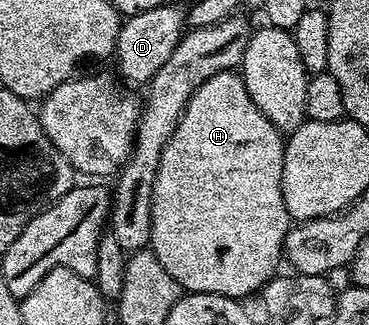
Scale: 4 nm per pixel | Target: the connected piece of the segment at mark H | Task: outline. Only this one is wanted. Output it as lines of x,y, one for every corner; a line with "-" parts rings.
236,71
220,72
215,78
207,78
203,86
199,86
193,92
193,97
187,102
167,146
161,151
159,158
159,170
155,174
155,186
153,187
153,205
151,206
151,238
149,247
153,249
155,258
163,265
163,270
179,282
179,286
186,293
210,292
216,296
232,296
234,298
246,298
252,294
260,293
268,280
278,275
280,264
283,264
285,251
285,235
291,227
291,217
287,206
283,202
283,190
281,179
283,178
283,154
285,153
285,140
282,133
277,131
273,123
265,117
251,102
251,94
247,94
245,81

